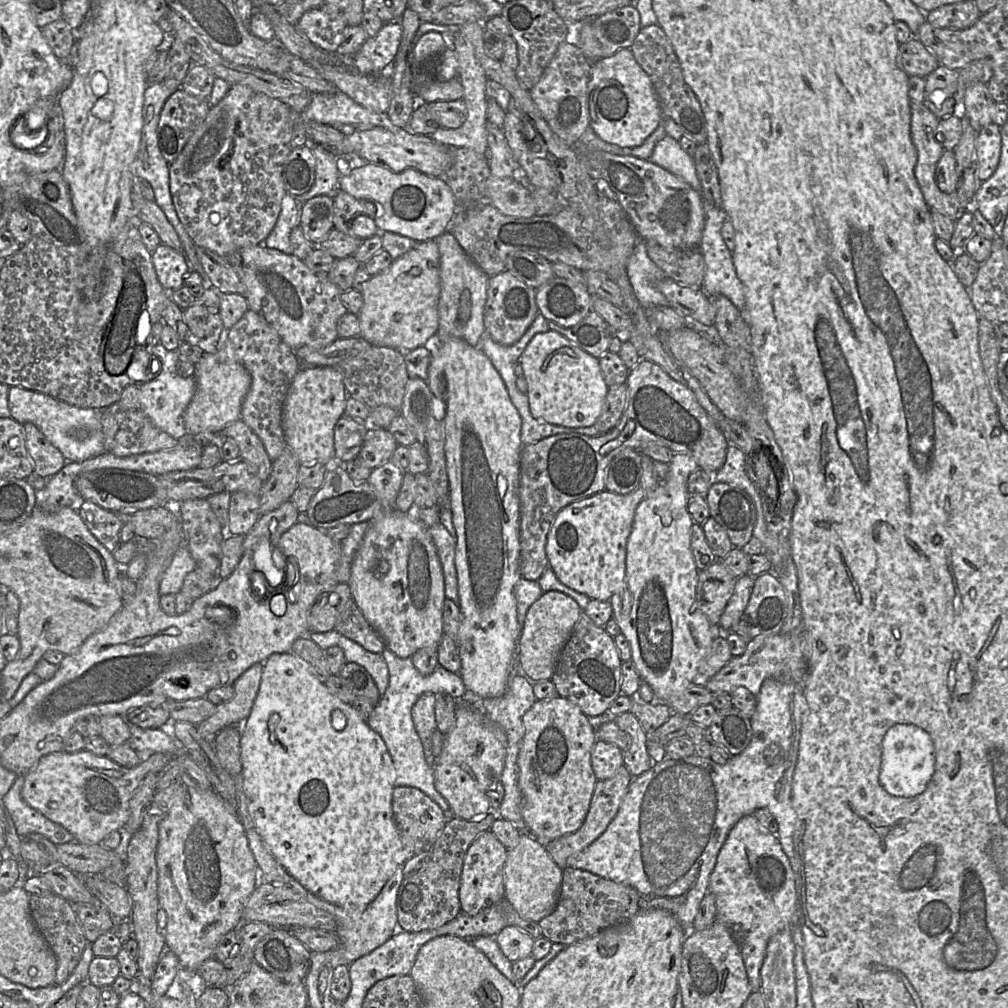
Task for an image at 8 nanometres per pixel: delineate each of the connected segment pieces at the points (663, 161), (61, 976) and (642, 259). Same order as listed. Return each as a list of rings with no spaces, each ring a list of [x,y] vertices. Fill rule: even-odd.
[[[665,135],[655,145],[648,161],[666,169],[687,183],[692,189],[700,192],[701,185],[697,177],[693,156],[681,148],[678,140]]]
[[[51,893],[49,895],[29,895],[30,912],[38,931],[54,952],[57,959],[55,984],[64,983],[80,961],[88,944],[84,931],[73,910],[73,905],[63,897]]]
[[[640,237],[627,263],[627,275],[635,296],[645,310],[668,306],[667,299],[658,290],[658,283],[668,276],[650,259],[646,242]]]

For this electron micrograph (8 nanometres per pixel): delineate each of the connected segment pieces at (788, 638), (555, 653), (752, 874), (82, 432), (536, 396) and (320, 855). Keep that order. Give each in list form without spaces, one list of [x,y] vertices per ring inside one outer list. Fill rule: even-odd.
[[[795,628],[790,633],[759,635],[748,640],[746,651],[731,660],[716,673],[705,685],[710,692],[731,693],[738,687],[744,687],[755,696],[766,679],[784,683],[804,685],[809,669],[802,650],[803,628]]]
[[[559,591],[543,592],[541,597],[530,607],[518,644],[517,660],[531,682],[551,680],[561,652],[582,611],[573,598]]]
[[[752,814],[742,817],[728,833],[728,836],[719,851],[714,870],[712,871],[710,875],[709,892],[711,892],[715,898],[716,920],[724,924],[728,928],[732,937],[734,938],[734,940],[739,946],[752,992],[760,991],[761,989],[760,970],[761,970],[764,958],[765,958],[768,942],[771,939],[771,937],[774,936],[776,933],[783,931],[785,929],[792,928],[793,926],[796,925],[798,900],[797,900],[797,892],[796,892],[796,886],[795,886],[795,874],[794,874],[794,871],[792,869],[792,866],[790,864],[790,861],[787,855],[782,849],[778,836],[776,834],[770,833],[769,831],[764,830],[759,825],[758,821]]]
[[[19,386],[9,388],[8,402],[10,417],[22,425],[28,422],[36,425],[67,461],[84,461],[107,451],[101,423],[102,409],[77,407]]]
[[[549,330],[548,332],[538,333],[531,339],[531,341],[528,343],[527,347],[521,354],[518,362],[522,365],[523,368],[524,377],[528,386],[527,395],[529,401],[529,409],[532,416],[535,419],[542,422],[550,423],[552,425],[565,426],[568,428],[590,427],[595,424],[596,420],[602,412],[603,405],[609,389],[609,387],[606,385],[604,381],[604,377],[601,371],[600,362],[598,358],[582,350],[580,347],[571,342],[562,334],[556,331]]]
[[[292,652],[274,653],[264,661],[258,693],[250,714],[242,725],[240,761],[243,789],[256,832],[284,869],[317,897],[343,908],[364,911],[379,895],[396,869],[416,855],[414,840],[411,837],[402,838],[394,820],[392,796],[396,771],[386,744],[351,705],[328,691],[325,686],[326,679],[317,675],[307,662]]]

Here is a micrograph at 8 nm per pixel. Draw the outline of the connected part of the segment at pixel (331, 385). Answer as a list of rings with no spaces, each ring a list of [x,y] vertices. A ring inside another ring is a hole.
[[[302,366],[290,384],[284,400],[282,427],[285,443],[300,465],[332,465],[337,462],[334,428],[339,418],[344,415],[349,394],[336,366]]]

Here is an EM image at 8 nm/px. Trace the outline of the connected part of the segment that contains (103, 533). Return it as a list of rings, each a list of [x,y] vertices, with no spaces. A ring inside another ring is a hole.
[[[81,499],[78,503],[78,513],[90,532],[105,548],[113,552],[118,547],[123,524],[115,512],[96,502]]]

